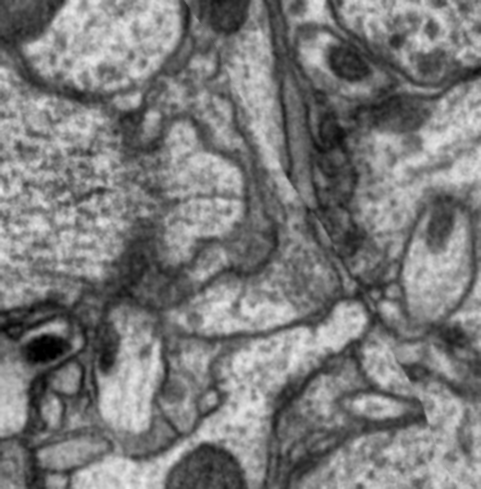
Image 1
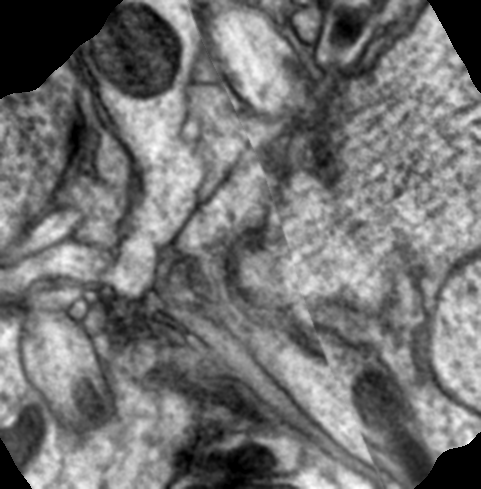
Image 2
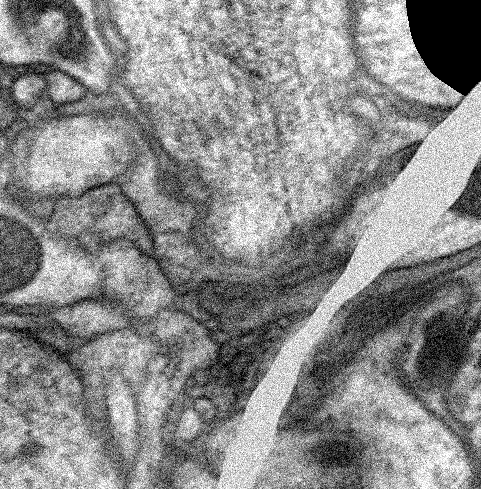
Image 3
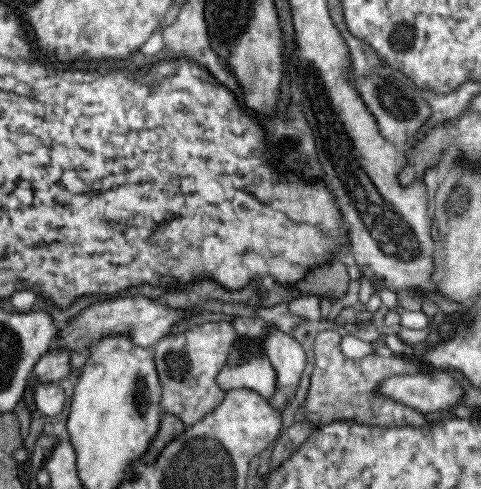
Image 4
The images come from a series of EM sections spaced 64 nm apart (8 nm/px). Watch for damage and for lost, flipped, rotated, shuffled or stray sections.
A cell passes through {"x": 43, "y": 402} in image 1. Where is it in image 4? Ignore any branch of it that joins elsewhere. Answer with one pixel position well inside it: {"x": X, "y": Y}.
{"x": 50, "y": 398}

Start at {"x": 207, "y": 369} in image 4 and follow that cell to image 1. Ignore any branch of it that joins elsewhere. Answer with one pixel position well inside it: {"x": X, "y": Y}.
{"x": 189, "y": 359}

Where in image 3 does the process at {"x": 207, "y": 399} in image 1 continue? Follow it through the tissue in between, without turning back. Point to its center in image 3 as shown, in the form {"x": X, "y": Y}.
{"x": 90, "y": 243}

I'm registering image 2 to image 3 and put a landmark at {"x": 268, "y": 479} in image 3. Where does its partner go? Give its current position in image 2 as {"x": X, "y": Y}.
{"x": 43, "y": 359}

